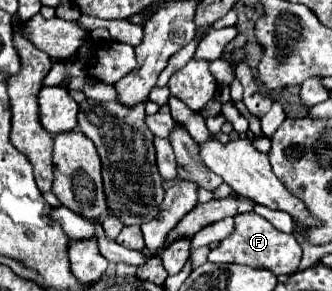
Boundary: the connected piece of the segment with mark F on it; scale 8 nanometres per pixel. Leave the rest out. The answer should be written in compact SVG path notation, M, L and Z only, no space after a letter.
M245 212L234 217L234 232L221 242L219 248L213 248L209 252L209 262L223 264L247 264L253 268L269 268L271 272L279 274L293 274L299 268L299 262L303 258L301 246L295 240L293 234L279 232L271 222L257 216L255 212Z

